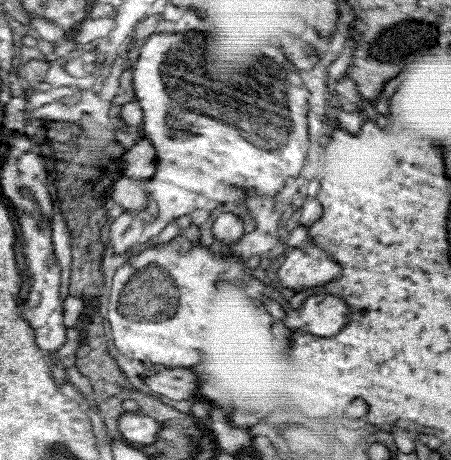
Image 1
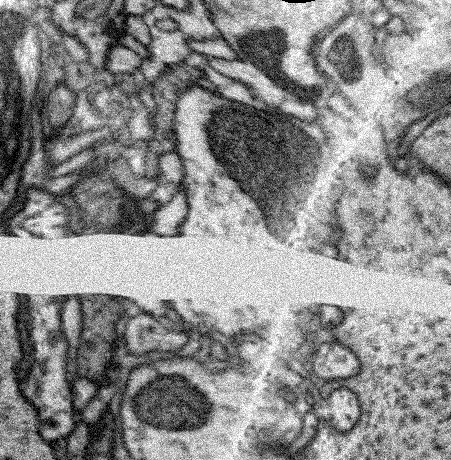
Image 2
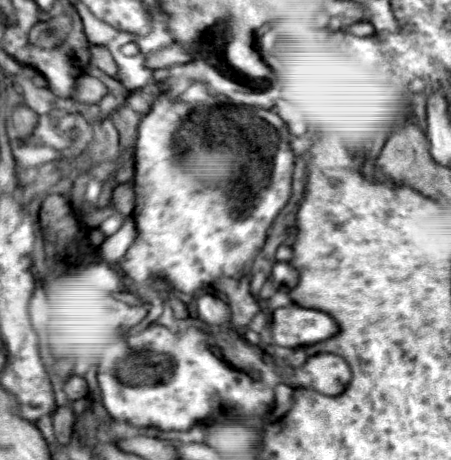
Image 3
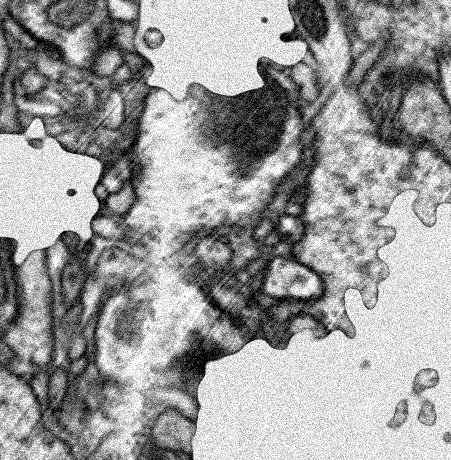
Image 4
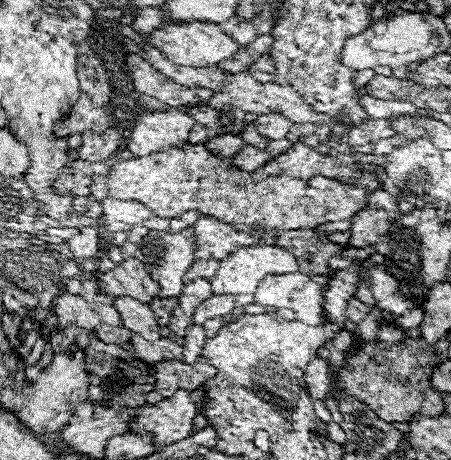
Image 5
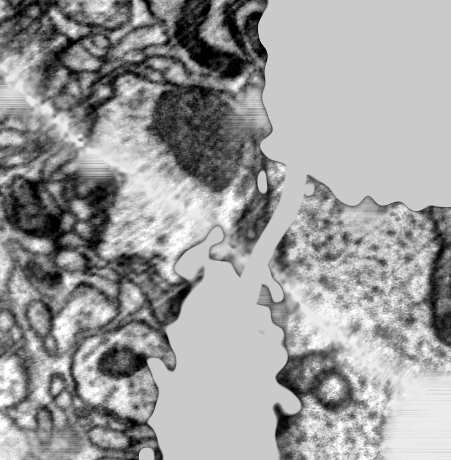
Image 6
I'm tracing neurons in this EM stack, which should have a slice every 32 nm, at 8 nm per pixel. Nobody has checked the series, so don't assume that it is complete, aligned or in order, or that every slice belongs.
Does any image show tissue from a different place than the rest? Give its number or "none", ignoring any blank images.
5

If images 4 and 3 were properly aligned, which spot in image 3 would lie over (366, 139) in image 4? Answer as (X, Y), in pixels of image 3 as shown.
(350, 175)

